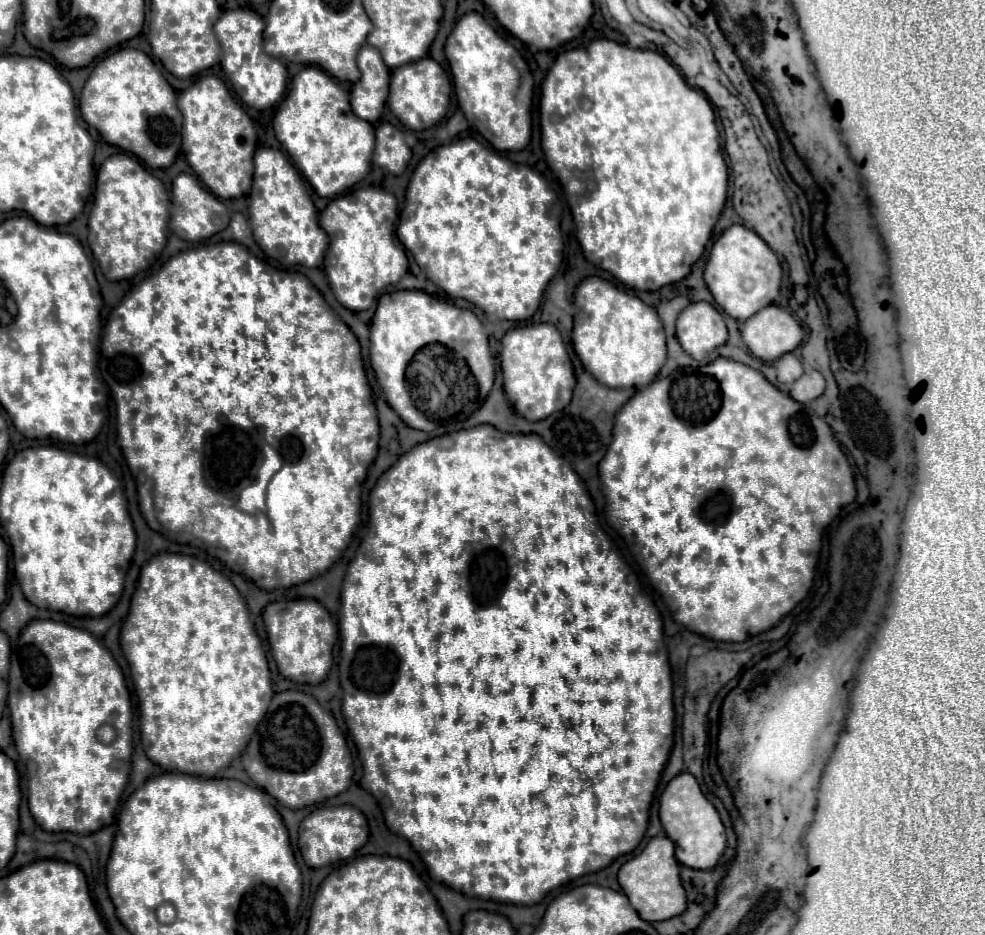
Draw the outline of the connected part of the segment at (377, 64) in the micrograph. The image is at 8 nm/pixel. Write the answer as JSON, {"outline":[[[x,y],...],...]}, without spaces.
{"outline":[[[364,46],[358,52],[358,68],[362,78],[352,88],[352,110],[366,122],[378,122],[388,98],[390,68],[380,60],[380,54],[372,46]]]}

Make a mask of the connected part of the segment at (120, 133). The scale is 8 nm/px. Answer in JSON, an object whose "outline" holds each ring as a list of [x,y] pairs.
{"outline":[[[124,48],[100,60],[84,84],[80,112],[108,144],[134,154],[150,168],[172,166],[180,150],[182,116],[176,108],[176,92],[142,50]]]}

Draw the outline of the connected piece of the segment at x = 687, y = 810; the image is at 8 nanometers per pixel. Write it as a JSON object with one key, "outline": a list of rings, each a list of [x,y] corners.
{"outline":[[[682,772],[670,780],[660,796],[660,820],[668,838],[676,844],[676,858],[680,864],[696,870],[712,870],[726,848],[724,824],[714,804],[702,794],[696,778],[690,772]]]}

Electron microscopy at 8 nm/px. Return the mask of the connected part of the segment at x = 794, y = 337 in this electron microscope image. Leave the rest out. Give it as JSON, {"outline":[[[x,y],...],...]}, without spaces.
{"outline":[[[774,304],[742,322],[740,330],[750,352],[764,362],[778,360],[782,354],[796,350],[804,340],[804,330],[796,318]]]}

